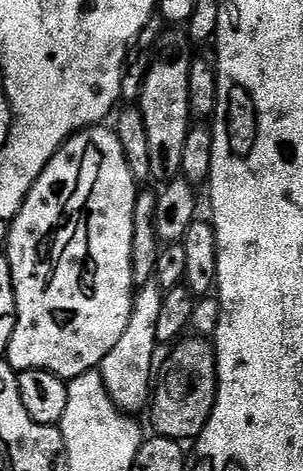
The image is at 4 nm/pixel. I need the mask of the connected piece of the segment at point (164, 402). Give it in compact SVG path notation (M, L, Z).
M179 339L169 349L170 357L163 364L161 361L160 375L152 392L152 407L149 409L155 428L153 431L179 442L193 441L201 434L212 414L218 393L218 357L214 355L213 343L209 339L186 339Z

